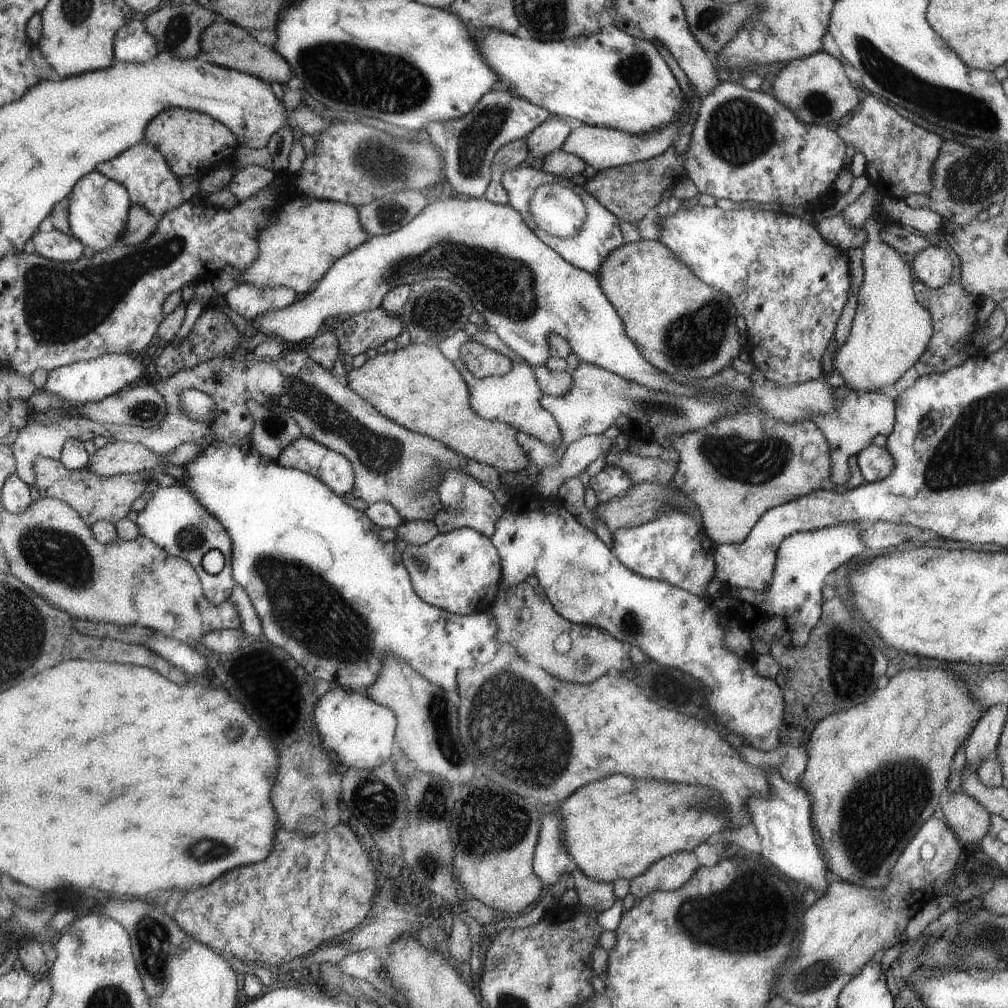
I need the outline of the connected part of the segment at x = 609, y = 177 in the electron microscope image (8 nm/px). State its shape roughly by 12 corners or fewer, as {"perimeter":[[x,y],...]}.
{"perimeter":[[674,146],[596,171],[583,187],[637,223],[687,176]]}

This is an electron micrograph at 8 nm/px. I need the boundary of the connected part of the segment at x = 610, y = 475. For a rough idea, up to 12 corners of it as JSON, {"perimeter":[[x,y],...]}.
{"perimeter":[[606,465],[591,476],[600,503],[613,500],[634,486],[620,467]]}

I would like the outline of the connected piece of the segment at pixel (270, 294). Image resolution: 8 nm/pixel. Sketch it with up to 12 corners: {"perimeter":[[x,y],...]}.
{"perimeter":[[236,285],[226,304],[250,322],[288,308],[297,291]]}

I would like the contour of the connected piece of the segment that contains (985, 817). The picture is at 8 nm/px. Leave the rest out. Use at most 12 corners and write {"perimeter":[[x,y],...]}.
{"perimeter":[[961,791],[943,804],[946,822],[964,843],[980,841],[990,813]]}

